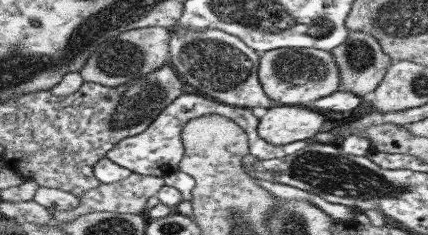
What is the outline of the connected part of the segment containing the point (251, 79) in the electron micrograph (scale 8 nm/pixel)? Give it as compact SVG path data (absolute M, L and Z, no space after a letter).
M174 27L170 36L170 61L174 71L189 85L195 85L199 94L222 104L242 107L271 108L271 99L265 95L258 80L260 53L251 49L238 37L219 29L193 31L185 27Z

